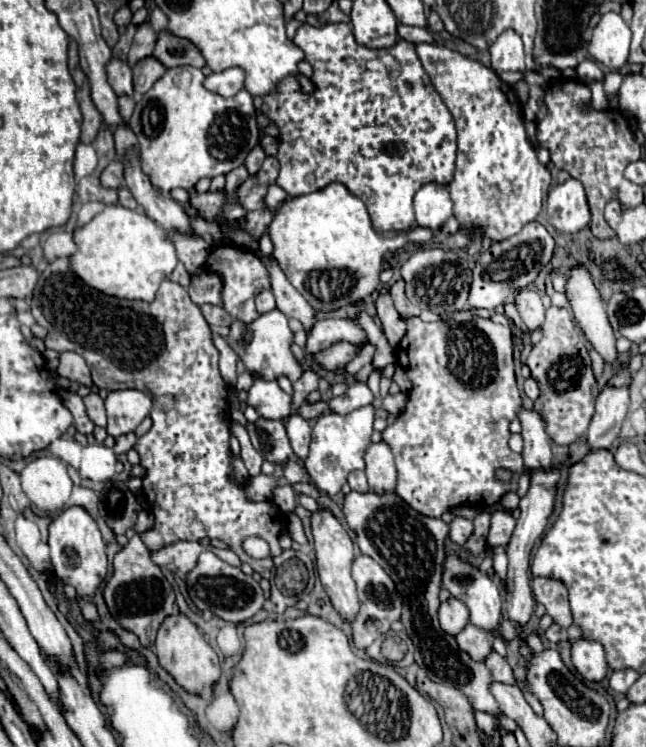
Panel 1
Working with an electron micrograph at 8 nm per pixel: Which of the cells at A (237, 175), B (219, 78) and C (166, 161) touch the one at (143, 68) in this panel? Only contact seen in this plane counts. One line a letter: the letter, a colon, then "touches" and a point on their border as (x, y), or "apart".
A: apart
B: apart
C: touches (152, 85)

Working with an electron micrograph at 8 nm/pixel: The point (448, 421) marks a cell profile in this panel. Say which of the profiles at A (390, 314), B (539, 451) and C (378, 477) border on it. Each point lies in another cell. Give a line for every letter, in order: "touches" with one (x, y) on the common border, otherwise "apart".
A: touches (404, 335)
B: touches (522, 460)
C: touches (394, 462)

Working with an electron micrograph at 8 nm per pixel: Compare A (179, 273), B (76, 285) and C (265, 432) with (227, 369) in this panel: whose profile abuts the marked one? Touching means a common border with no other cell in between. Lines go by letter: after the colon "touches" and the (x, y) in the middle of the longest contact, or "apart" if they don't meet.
A: apart
B: touches (217, 360)
C: apart

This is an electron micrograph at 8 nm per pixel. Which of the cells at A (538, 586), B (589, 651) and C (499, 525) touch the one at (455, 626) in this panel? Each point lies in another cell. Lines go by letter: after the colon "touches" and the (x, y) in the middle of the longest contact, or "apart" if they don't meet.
A: apart
B: apart
C: apart

